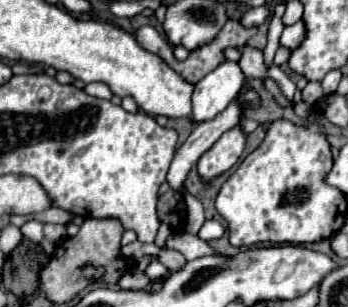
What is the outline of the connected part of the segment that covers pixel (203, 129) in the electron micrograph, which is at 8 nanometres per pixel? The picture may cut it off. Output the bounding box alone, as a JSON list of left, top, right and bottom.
[167,101,241,191]

